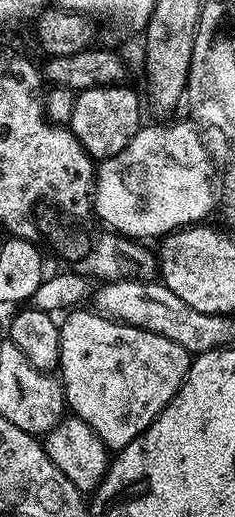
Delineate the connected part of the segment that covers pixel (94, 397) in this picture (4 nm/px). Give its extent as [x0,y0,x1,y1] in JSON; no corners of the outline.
[58,307,191,451]

